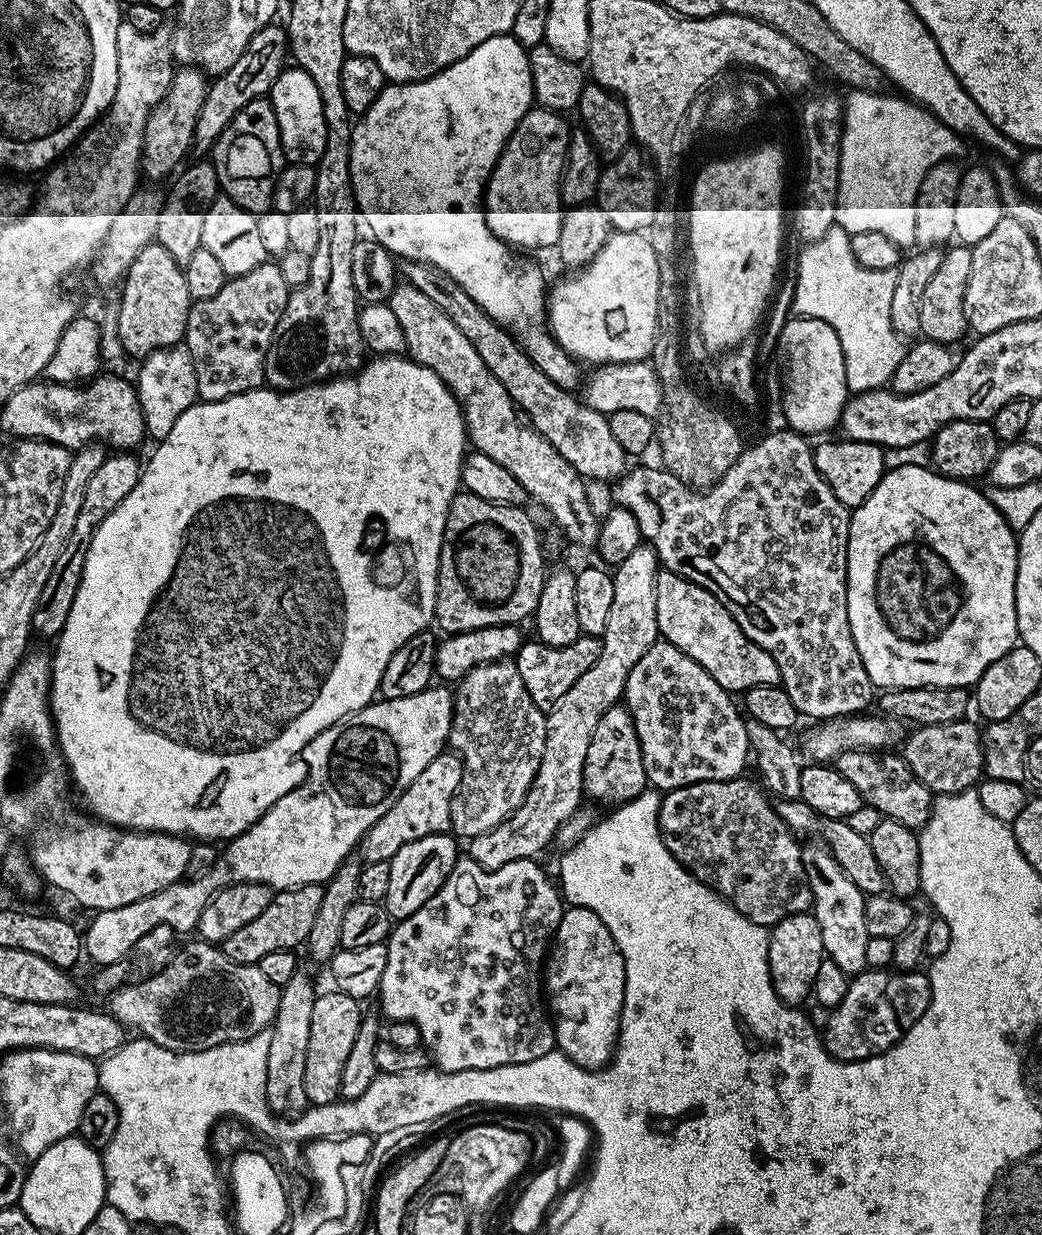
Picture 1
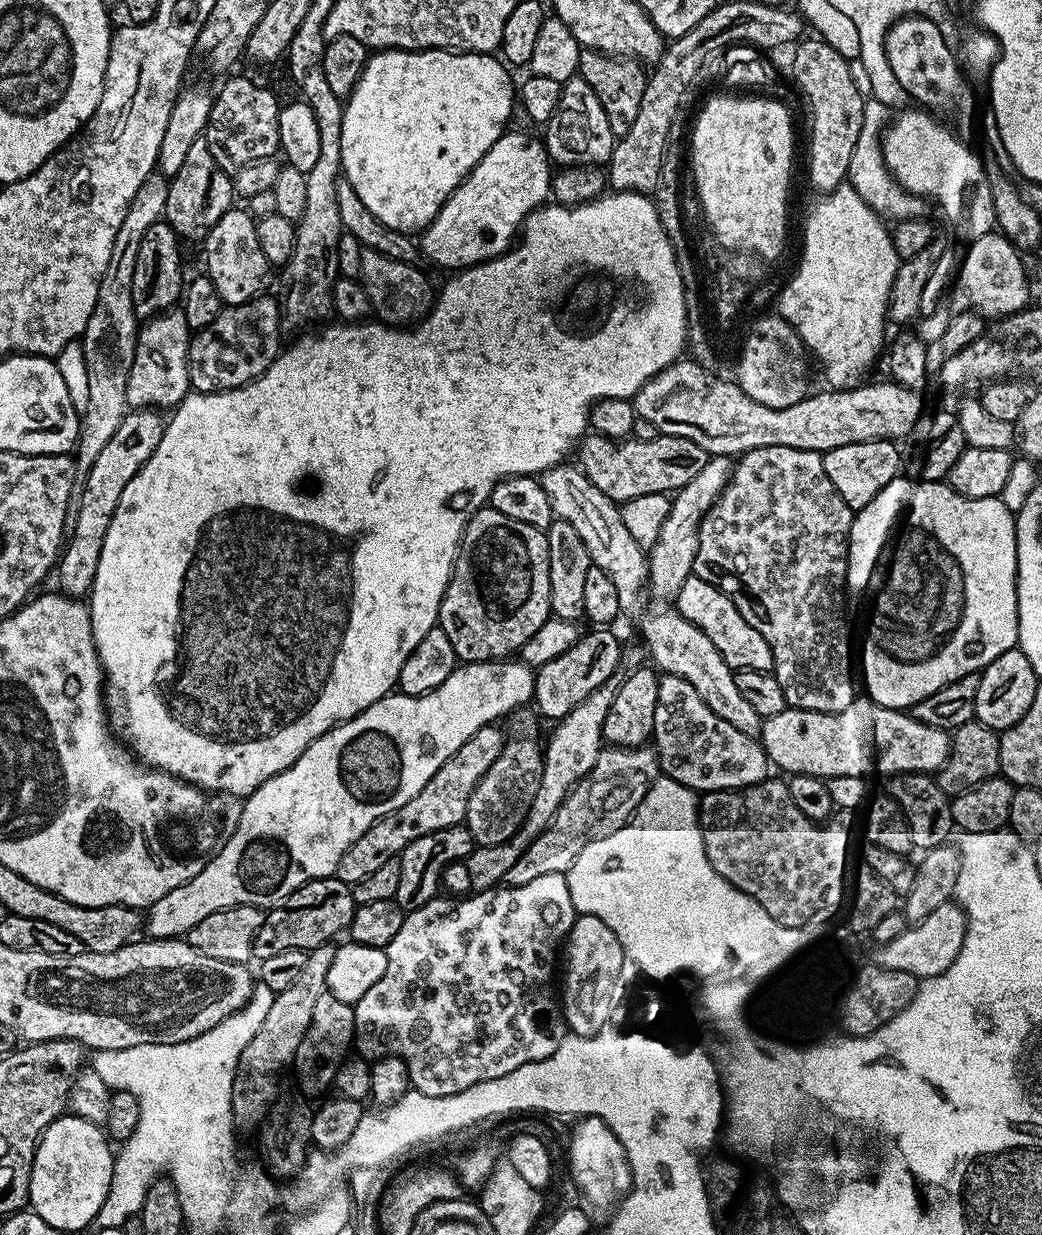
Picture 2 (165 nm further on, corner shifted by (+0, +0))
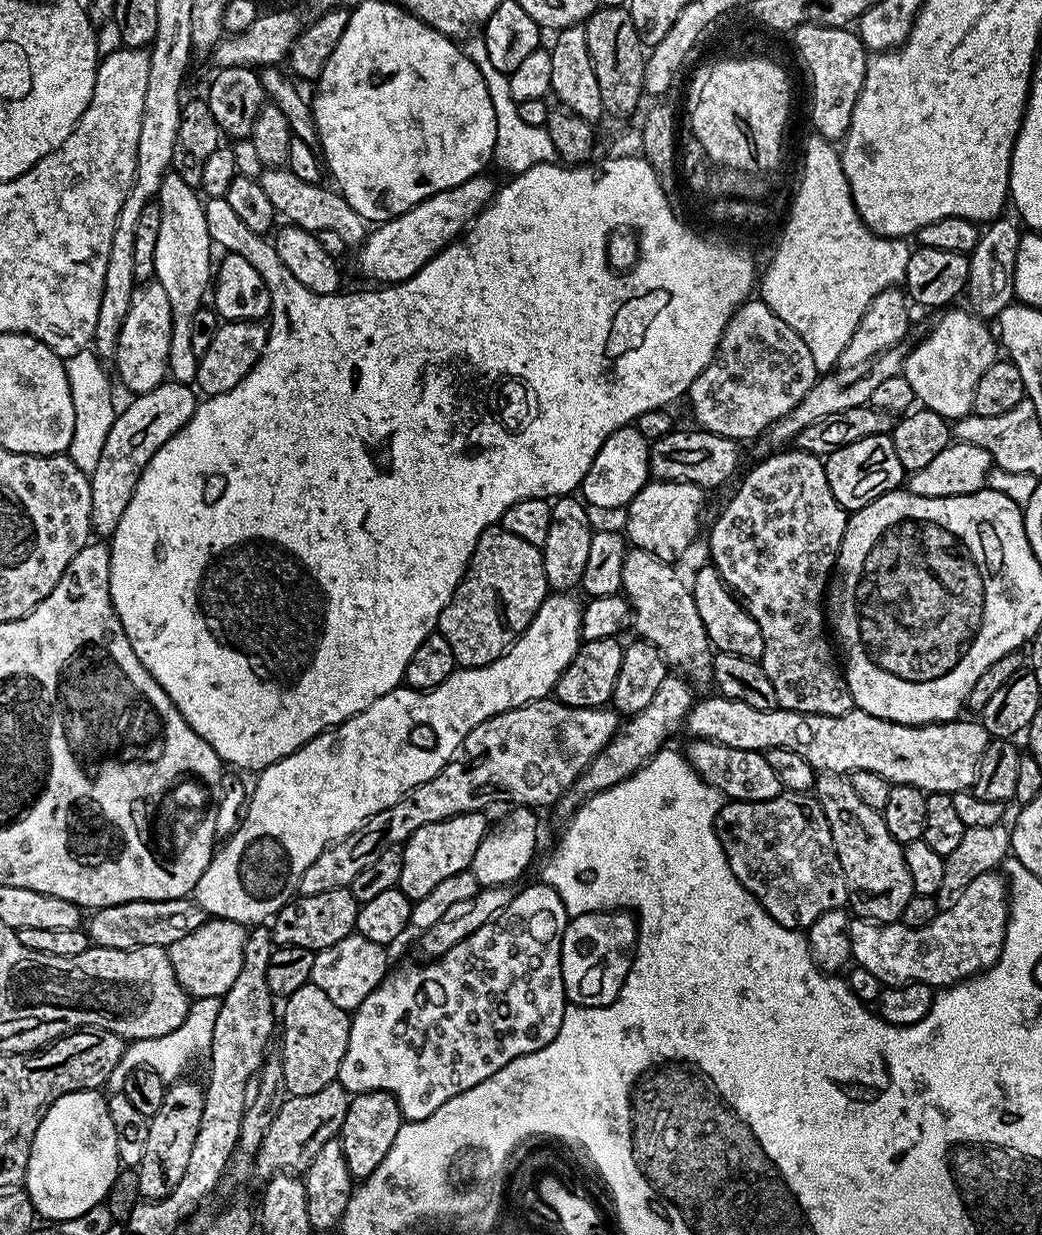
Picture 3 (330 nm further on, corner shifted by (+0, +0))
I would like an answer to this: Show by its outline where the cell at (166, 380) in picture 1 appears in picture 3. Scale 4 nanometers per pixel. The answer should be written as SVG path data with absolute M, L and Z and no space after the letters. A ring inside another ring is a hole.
M144 282L132 291L126 322L116 339L114 367L120 380L132 394L149 392L169 379L171 312L165 290L157 282Z

